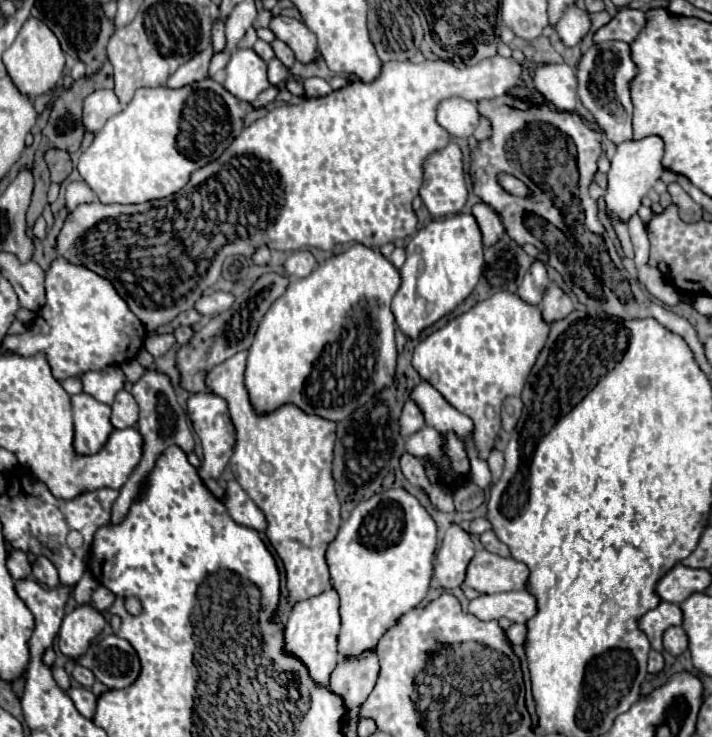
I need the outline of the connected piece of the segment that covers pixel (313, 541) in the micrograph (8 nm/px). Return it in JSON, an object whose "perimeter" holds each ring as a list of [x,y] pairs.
{"perimeter":[[[239,351],[209,369],[205,387],[227,401],[237,431],[237,445],[229,465],[239,485],[267,517],[269,527],[265,533],[285,565],[289,599],[297,603],[331,587],[325,551],[341,525],[339,499],[331,477],[337,425],[319,415],[307,415],[293,403],[285,403],[271,413],[257,413],[243,383],[245,361],[247,351]]]}

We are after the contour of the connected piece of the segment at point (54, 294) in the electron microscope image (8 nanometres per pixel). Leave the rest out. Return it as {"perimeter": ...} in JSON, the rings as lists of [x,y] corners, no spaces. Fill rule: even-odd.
{"perimeter":[[[57,257],[45,271],[45,289],[47,301],[33,323],[25,333],[9,335],[3,341],[3,351],[15,351],[25,357],[45,353],[55,379],[63,381],[87,371],[101,371],[109,365],[123,365],[143,347],[145,327],[129,311],[109,279],[101,279],[101,275],[93,275],[87,267],[77,267]]]}

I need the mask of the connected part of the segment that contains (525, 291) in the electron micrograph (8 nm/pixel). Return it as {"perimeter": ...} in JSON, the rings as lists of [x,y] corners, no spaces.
{"perimeter":[[[535,259],[533,265],[531,265],[531,269],[527,271],[521,287],[517,289],[517,295],[523,301],[531,303],[531,305],[539,305],[541,297],[543,297],[543,291],[545,291],[547,285],[549,285],[547,269],[545,269],[545,265],[539,259]]]}

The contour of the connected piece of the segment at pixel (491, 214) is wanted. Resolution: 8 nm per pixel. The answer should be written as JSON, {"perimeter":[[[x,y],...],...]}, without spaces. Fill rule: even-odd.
{"perimeter":[[[483,201],[475,203],[471,207],[471,215],[477,219],[477,225],[481,229],[485,245],[493,245],[493,243],[497,243],[503,237],[505,227],[503,227],[499,215],[489,205],[485,205]]]}

